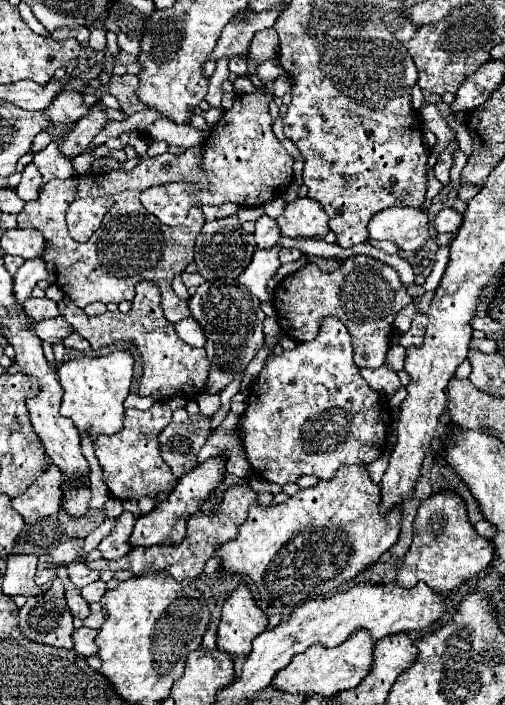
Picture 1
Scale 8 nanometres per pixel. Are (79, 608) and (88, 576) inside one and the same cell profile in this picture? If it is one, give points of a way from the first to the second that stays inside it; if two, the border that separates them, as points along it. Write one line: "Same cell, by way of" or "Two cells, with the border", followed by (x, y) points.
Two cells, with the border (66, 566), (67, 570), (69, 571), (69, 578), (71, 578), (71, 582), (75, 584), (77, 588), (80, 589)

